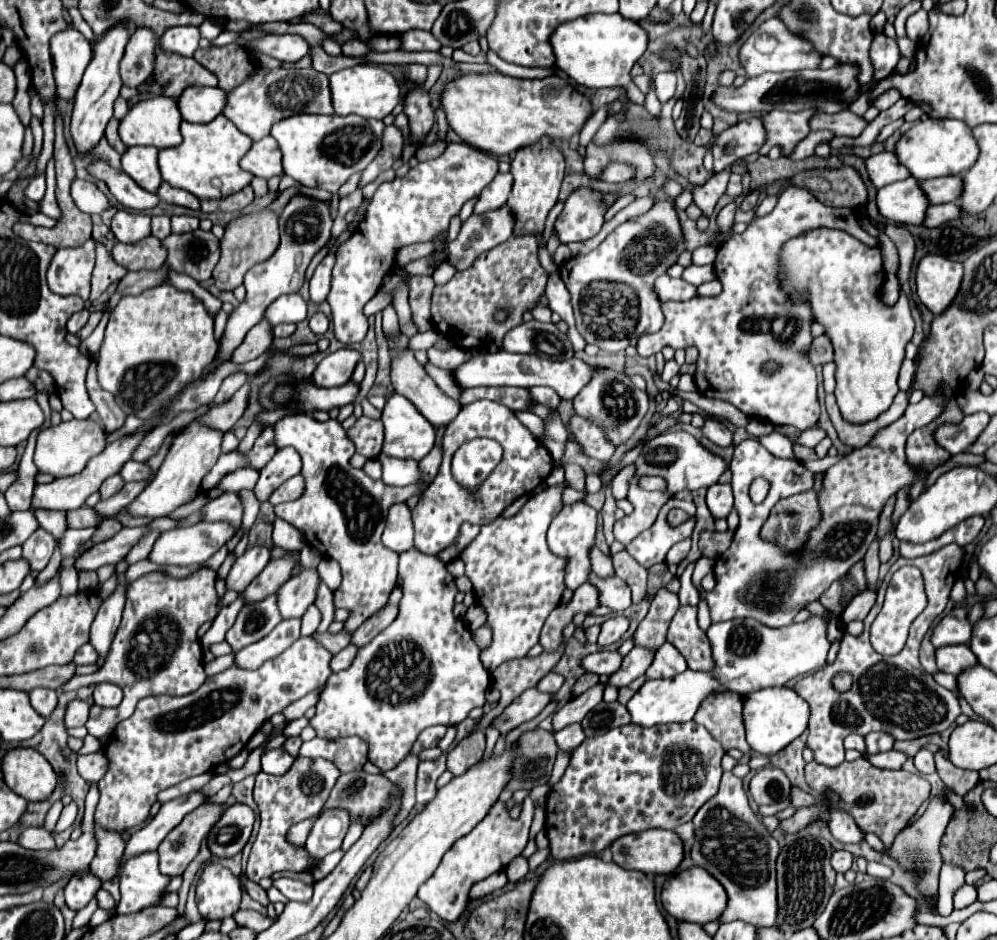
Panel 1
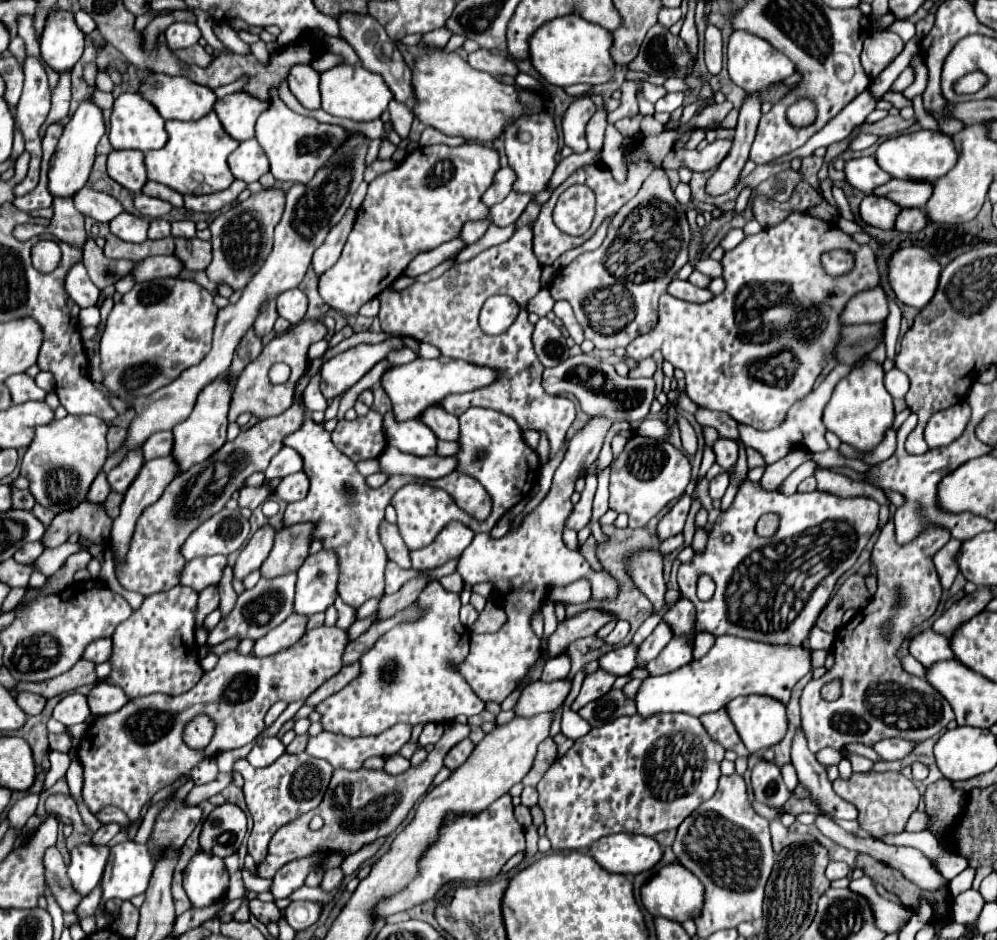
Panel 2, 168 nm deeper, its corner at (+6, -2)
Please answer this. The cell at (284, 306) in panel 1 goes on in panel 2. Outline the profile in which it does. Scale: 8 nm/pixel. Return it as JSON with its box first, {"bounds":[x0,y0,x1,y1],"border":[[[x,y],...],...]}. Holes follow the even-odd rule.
{"bounds":[276,289,308,325],"border":[[[288,289],[286,293],[280,293],[276,303],[278,303],[278,315],[288,319],[292,325],[302,321],[306,315],[308,299],[300,289]]]}

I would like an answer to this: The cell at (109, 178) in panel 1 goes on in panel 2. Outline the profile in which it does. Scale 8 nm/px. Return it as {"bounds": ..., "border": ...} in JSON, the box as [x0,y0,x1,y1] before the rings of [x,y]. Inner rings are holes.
{"bounds":[134,193,174,219],"border":[[[142,193],[134,195],[134,205],[136,205],[136,209],[138,209],[144,217],[150,215],[150,217],[154,217],[154,219],[164,217],[164,215],[168,215],[168,213],[174,209],[170,203],[166,203],[166,201],[162,201],[162,199],[146,197],[146,195],[142,195]]]}

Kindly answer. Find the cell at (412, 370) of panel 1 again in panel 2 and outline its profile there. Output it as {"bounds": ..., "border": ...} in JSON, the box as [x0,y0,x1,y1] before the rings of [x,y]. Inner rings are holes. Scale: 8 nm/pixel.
{"bounds":[422,407,458,441],"border":[[[428,407],[422,413],[422,423],[428,425],[442,441],[458,441],[458,417],[440,407]]]}

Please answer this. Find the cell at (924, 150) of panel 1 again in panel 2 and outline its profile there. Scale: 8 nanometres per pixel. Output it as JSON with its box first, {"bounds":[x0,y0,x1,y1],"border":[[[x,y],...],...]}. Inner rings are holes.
{"bounds":[874,129,958,183],"border":[[[922,129],[916,133],[904,133],[904,135],[882,141],[876,149],[874,159],[880,165],[880,169],[886,171],[894,179],[912,179],[912,181],[934,183],[936,179],[944,177],[954,167],[958,153],[948,135]]]}

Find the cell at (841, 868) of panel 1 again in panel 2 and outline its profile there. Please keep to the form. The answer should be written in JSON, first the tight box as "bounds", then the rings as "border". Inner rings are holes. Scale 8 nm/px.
{"bounds":[826,861,850,881],"border":[[[832,861],[832,863],[828,865],[828,869],[826,869],[826,877],[828,877],[830,881],[836,881],[836,879],[846,877],[848,871],[850,871],[850,867],[848,867],[846,863],[842,863],[842,861]]]}

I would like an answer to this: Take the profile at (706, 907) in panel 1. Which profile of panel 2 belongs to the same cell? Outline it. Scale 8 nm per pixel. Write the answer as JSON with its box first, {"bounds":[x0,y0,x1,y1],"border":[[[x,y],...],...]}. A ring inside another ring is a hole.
{"bounds":[640,863,704,921],"border":[[[668,863],[656,871],[656,875],[640,889],[640,899],[646,911],[654,917],[666,917],[672,921],[686,921],[696,919],[704,905],[704,885],[698,881],[694,873],[690,873],[680,863]]]}

